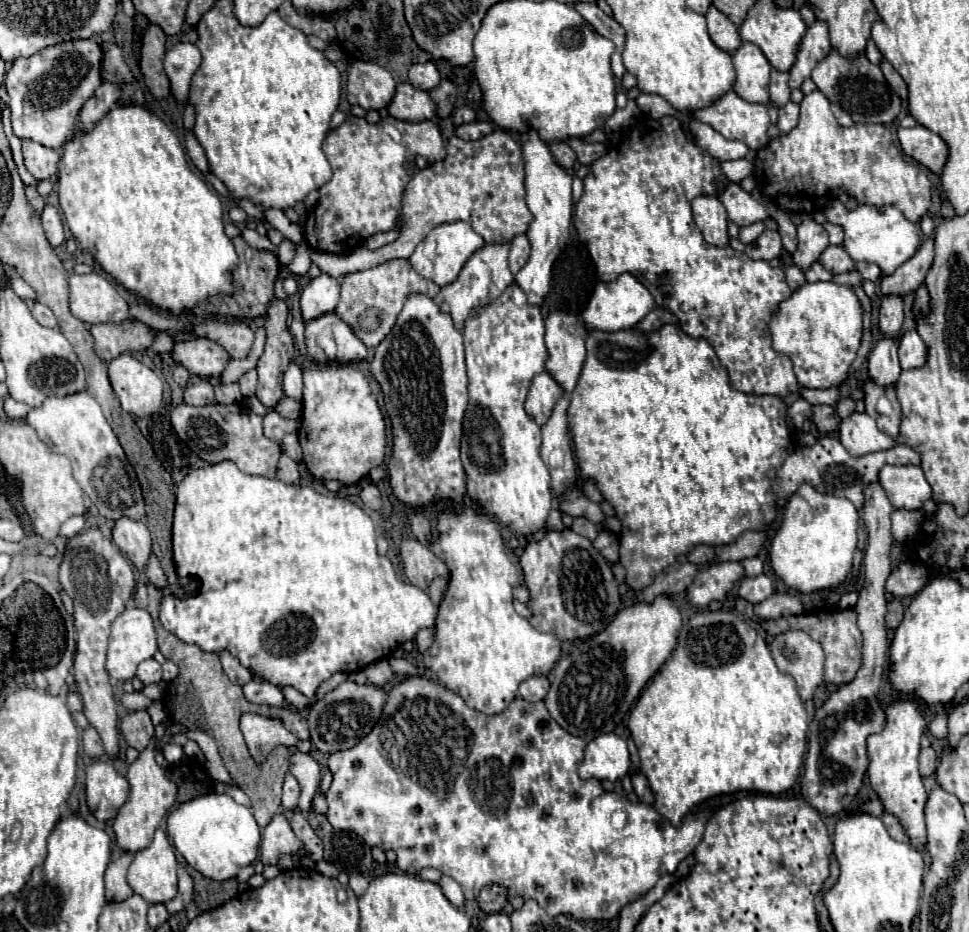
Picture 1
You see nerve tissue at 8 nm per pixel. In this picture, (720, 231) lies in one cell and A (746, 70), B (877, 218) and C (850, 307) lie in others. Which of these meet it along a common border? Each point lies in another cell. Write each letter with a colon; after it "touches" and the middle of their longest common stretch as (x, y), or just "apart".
A: apart
B: apart
C: apart

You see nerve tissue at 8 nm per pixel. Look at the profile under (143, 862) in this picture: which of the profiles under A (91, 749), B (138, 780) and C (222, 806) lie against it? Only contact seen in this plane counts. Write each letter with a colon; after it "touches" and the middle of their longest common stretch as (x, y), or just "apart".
A: apart
B: touches (150, 842)
C: touches (170, 840)

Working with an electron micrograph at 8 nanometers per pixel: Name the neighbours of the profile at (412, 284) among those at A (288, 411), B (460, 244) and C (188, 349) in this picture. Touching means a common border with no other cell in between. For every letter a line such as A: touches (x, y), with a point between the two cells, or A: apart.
A: apart
B: touches (421, 275)
C: apart

